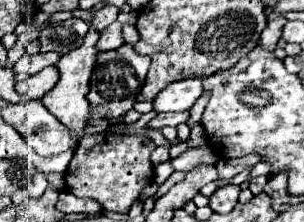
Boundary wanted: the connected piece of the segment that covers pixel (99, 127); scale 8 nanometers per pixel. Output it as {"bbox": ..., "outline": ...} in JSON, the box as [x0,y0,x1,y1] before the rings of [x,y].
{"bbox":[42,29,108,143],"outline":[[[90,29],[84,43],[62,55],[60,61],[56,63],[58,71],[60,71],[60,81],[58,85],[46,93],[46,97],[42,99],[44,101],[44,107],[60,121],[64,123],[68,129],[70,129],[70,135],[74,137],[74,143],[78,143],[82,137],[86,135],[98,135],[98,133],[104,133],[108,129],[108,121],[106,119],[92,119],[90,117],[90,105],[86,101],[86,95],[88,95],[88,89],[90,89],[90,75],[92,75],[92,69],[94,69],[94,63],[96,63],[96,41],[98,41],[98,31],[96,29]]]}

